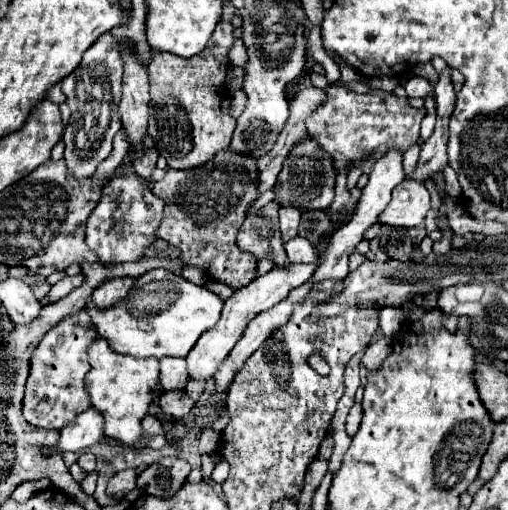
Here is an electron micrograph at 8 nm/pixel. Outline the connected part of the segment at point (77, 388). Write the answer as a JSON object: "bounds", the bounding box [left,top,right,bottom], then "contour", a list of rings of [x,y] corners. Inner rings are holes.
{"bounds":[22,309,94,429],"contour":[[[84,309],[74,317],[66,317],[66,321],[60,321],[44,335],[40,345],[34,349],[34,357],[30,361],[30,377],[22,401],[22,415],[32,427],[62,429],[62,425],[68,425],[78,413],[90,407],[90,399],[86,397],[84,389],[84,377],[86,371],[90,371],[86,349],[94,341],[94,333],[86,329]]]}

